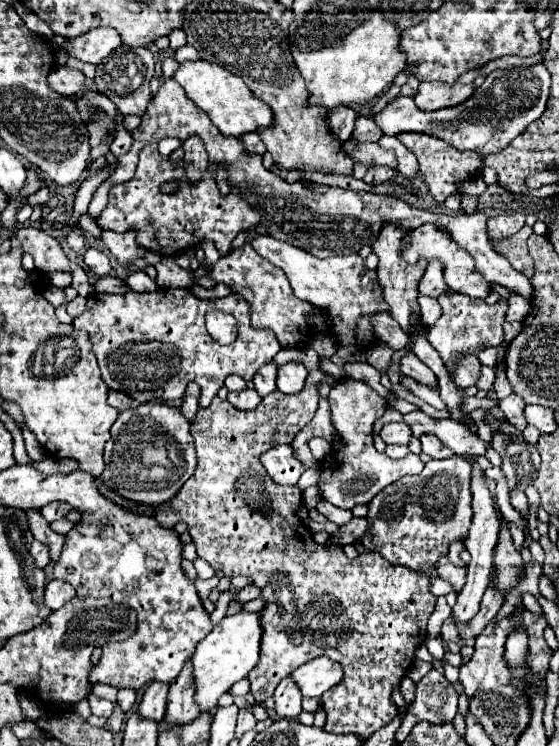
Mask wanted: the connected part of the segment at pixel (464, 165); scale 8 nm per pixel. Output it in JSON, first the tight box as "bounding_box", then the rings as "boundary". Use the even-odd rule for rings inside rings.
{"bounding_box":[398,132,482,204],"boundary":[[[406,132],[406,134],[398,134],[398,140],[408,150],[412,150],[416,154],[416,160],[418,160],[418,166],[420,166],[420,178],[424,180],[424,184],[428,186],[432,198],[438,204],[442,204],[448,196],[456,194],[458,192],[458,184],[470,180],[472,172],[480,172],[480,166],[482,166],[482,156],[480,154],[454,150],[454,146],[442,142],[440,138],[434,138],[434,136],[428,136],[428,134]]]}

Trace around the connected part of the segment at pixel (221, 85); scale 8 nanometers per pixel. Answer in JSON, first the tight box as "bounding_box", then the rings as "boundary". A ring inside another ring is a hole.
{"bounding_box":[174,60,272,136],"boundary":[[[186,60],[178,66],[178,70],[174,72],[174,82],[178,82],[186,96],[200,108],[206,112],[206,116],[214,122],[214,126],[224,134],[224,136],[242,136],[244,132],[254,132],[260,126],[270,126],[272,124],[272,110],[268,104],[264,104],[260,98],[256,98],[250,88],[242,82],[242,78],[238,78],[236,74],[232,74],[230,70],[226,70],[224,66],[206,62],[206,60]]]}

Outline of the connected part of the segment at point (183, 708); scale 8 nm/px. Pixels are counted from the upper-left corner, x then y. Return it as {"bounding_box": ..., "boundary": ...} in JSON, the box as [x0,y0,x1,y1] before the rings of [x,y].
{"bounding_box":[160,660,200,730],"boundary":[[[190,660],[184,664],[182,672],[174,682],[170,682],[168,692],[168,706],[164,714],[164,722],[160,722],[160,730],[172,726],[186,726],[198,718],[200,710],[194,702],[194,678],[192,678],[192,664]]]}

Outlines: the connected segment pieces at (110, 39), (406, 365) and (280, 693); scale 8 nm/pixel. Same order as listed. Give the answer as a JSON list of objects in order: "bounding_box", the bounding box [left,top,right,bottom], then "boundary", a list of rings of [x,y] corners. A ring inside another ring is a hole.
[{"bounding_box":[68,28,122,64],"boundary":[[[94,28],[78,38],[68,38],[68,52],[82,62],[98,64],[112,50],[122,44],[120,34],[114,28]]]},{"bounding_box":[400,352,436,388],"boundary":[[[404,352],[404,356],[400,358],[400,372],[404,374],[404,376],[408,376],[408,378],[412,378],[412,380],[416,380],[416,382],[420,382],[420,384],[426,384],[426,386],[430,386],[430,388],[434,388],[436,386],[436,376],[434,376],[434,372],[414,354],[414,352]]]},{"bounding_box":[274,676,302,718],"boundary":[[[286,676],[276,692],[274,692],[274,712],[278,718],[296,718],[302,712],[302,694],[298,690],[298,686],[294,684],[294,680],[290,676]]]}]

